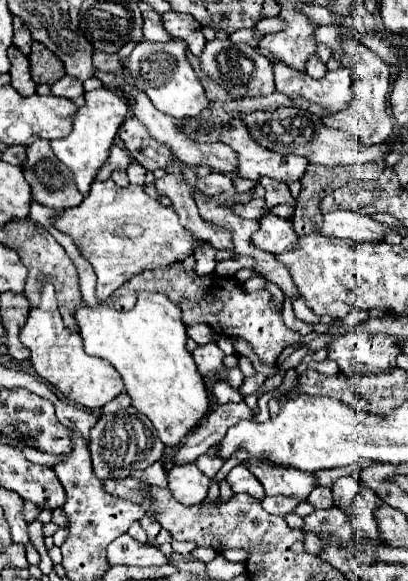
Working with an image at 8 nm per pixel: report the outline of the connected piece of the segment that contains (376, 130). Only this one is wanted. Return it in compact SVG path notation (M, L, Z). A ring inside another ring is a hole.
M350 31L346 35L342 35L342 49L350 55L350 59L354 59L354 79L356 83L352 85L352 101L350 107L338 113L332 113L328 117L324 117L324 123L328 127L340 129L350 133L352 137L358 137L364 145L378 145L384 143L392 137L392 117L388 113L388 93L390 93L390 69L386 63L380 61L378 55L374 55L374 51L370 51L364 45L362 35Z

